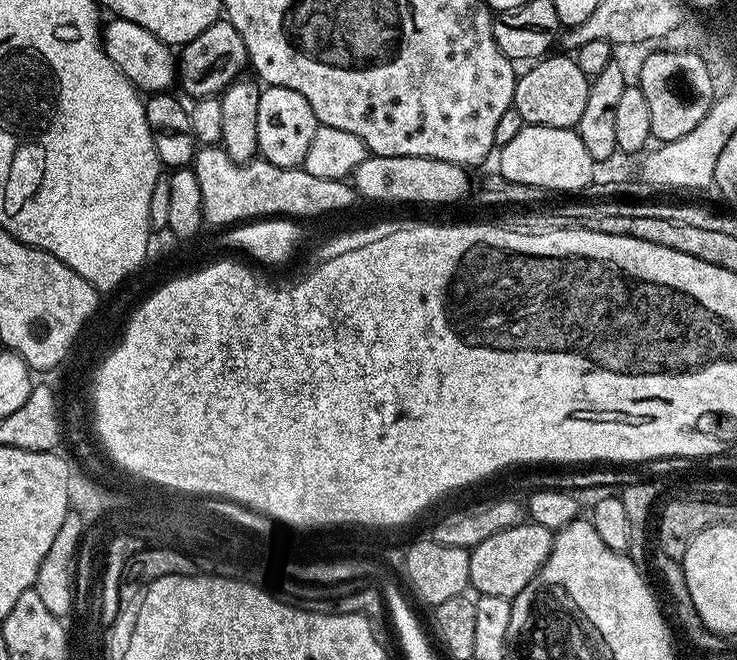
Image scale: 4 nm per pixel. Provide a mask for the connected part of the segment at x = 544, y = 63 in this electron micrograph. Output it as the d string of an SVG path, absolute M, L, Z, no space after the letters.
M549 54L535 61L531 66L525 67L528 68L525 72L521 71L517 75L512 107L518 110L518 114L524 119L525 124L575 129L577 122L582 118L582 109L586 106L590 78L586 74L582 74L582 70L578 70L578 62L571 55L556 55Z

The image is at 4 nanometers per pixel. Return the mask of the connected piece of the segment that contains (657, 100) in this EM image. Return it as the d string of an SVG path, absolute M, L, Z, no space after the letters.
M652 53L646 58L638 73L638 87L650 105L650 126L657 141L677 140L690 134L711 110L714 97L707 68L698 53Z

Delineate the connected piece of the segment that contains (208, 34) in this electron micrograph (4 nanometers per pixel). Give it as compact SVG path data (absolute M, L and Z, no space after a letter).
M226 18L215 20L198 38L183 45L178 52L178 84L184 87L188 98L201 96L219 97L220 93L241 79L243 68L247 69L248 51L246 42L242 42L242 34L234 30L234 26Z

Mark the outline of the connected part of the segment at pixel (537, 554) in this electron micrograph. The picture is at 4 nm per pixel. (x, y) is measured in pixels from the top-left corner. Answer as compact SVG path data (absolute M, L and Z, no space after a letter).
M525 522L518 526L510 526L506 530L498 530L498 534L490 534L490 538L478 542L478 546L470 549L469 585L482 596L494 594L498 598L512 600L538 574L538 570L546 562L552 549L553 529Z

